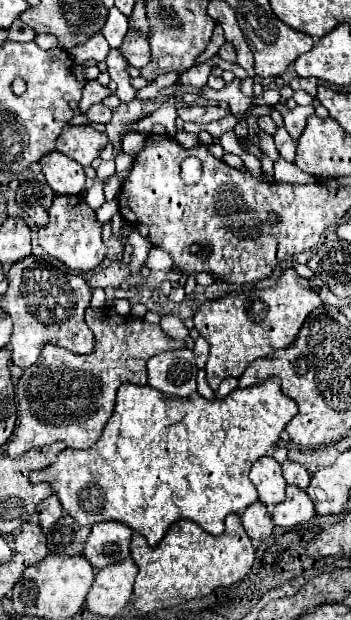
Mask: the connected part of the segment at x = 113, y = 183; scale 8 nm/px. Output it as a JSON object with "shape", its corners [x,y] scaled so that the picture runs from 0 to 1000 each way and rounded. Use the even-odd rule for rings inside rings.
{"shape":[[[325,281],[296,298],[296,315],[302,324],[328,321],[339,311],[345,295],[336,285]]]}

